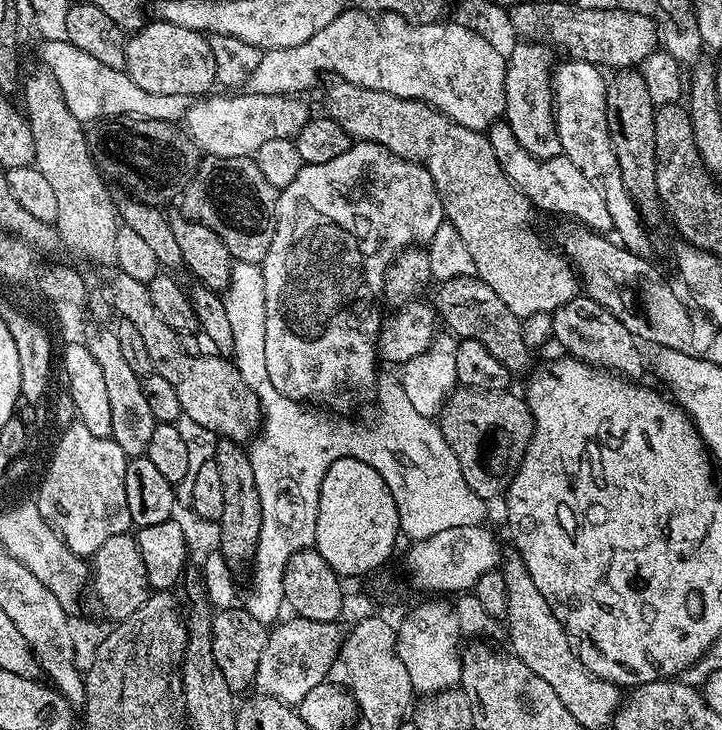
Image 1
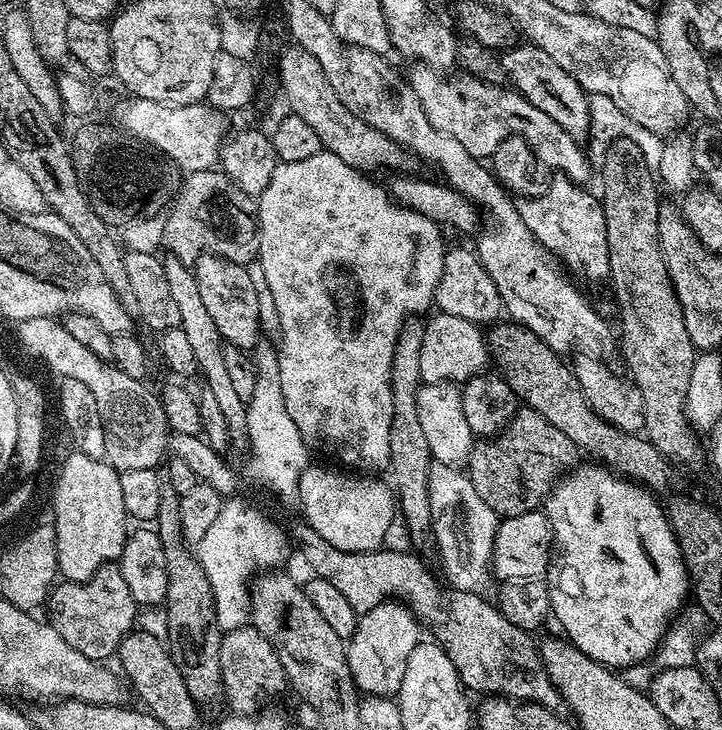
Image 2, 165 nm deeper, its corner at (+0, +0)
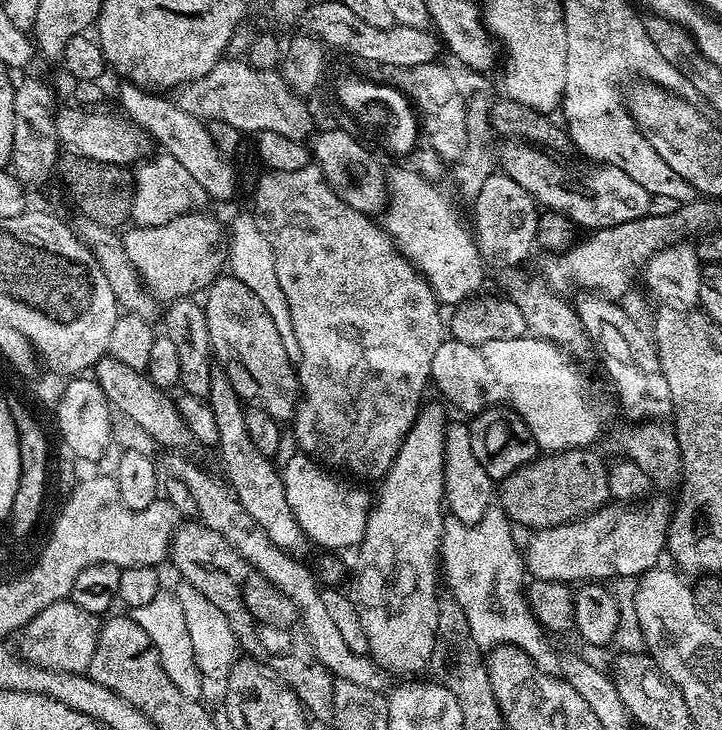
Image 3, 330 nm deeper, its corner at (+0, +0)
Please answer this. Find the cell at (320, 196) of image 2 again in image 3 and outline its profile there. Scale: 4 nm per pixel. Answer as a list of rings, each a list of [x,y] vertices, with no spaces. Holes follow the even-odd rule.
[[[309,166],[302,170],[290,170],[289,172],[269,172],[263,173],[264,177],[256,184],[256,208],[254,207],[254,215],[258,226],[262,230],[262,234],[266,238],[266,242],[270,242],[270,250],[274,252],[274,274],[278,274],[278,286],[282,286],[282,294],[286,294],[286,306],[288,307],[288,317],[292,323],[292,329],[294,330],[294,338],[296,339],[296,345],[300,351],[300,358],[298,361],[298,375],[300,377],[300,394],[301,397],[296,405],[294,413],[294,425],[296,424],[296,436],[294,435],[295,443],[298,445],[299,451],[305,456],[312,457],[313,460],[319,462],[323,467],[332,470],[336,468],[341,473],[347,474],[352,478],[360,478],[356,476],[376,476],[375,478],[384,477],[394,462],[394,458],[398,454],[398,450],[402,446],[402,442],[406,438],[406,434],[410,430],[410,426],[415,422],[416,416],[420,413],[422,407],[422,401],[425,399],[424,387],[429,387],[432,378],[432,367],[434,366],[434,350],[438,350],[438,346],[442,346],[442,342],[446,338],[446,320],[440,317],[440,311],[442,311],[442,305],[439,300],[436,299],[434,290],[429,286],[428,279],[419,272],[417,268],[413,266],[411,261],[407,257],[403,256],[396,248],[396,244],[388,237],[388,233],[384,231],[383,227],[379,223],[376,224],[371,215],[354,210],[350,206],[346,206],[346,202],[342,202],[342,198],[338,198],[338,194],[334,194],[334,190],[330,190],[330,186],[325,182],[324,176],[320,173],[319,168],[315,166]]]

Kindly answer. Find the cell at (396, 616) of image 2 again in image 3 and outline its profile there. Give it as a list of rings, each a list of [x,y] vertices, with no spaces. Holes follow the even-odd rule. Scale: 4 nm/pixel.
[[[425,403],[421,407],[420,413],[418,413],[415,422],[410,426],[410,430],[406,434],[406,438],[402,442],[402,446],[398,450],[398,454],[394,458],[388,473],[379,481],[380,489],[375,489],[372,509],[368,515],[364,537],[360,540],[354,552],[354,555],[356,555],[356,573],[352,576],[350,595],[354,606],[358,610],[358,618],[362,618],[362,626],[366,626],[368,651],[377,666],[389,674],[395,674],[395,672],[420,672],[423,668],[425,671],[431,665],[434,638],[438,634],[438,602],[440,601],[440,596],[438,591],[436,592],[436,576],[438,580],[440,537],[444,534],[444,522],[446,519],[446,508],[444,505],[444,438],[450,423],[450,417],[448,417],[449,409],[443,403],[440,404]]]

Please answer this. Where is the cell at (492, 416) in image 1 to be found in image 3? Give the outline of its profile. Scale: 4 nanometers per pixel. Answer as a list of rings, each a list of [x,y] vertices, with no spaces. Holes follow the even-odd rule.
[[[591,447],[537,455],[526,466],[499,481],[498,504],[513,525],[528,530],[568,524],[603,508],[609,503],[609,465]]]

